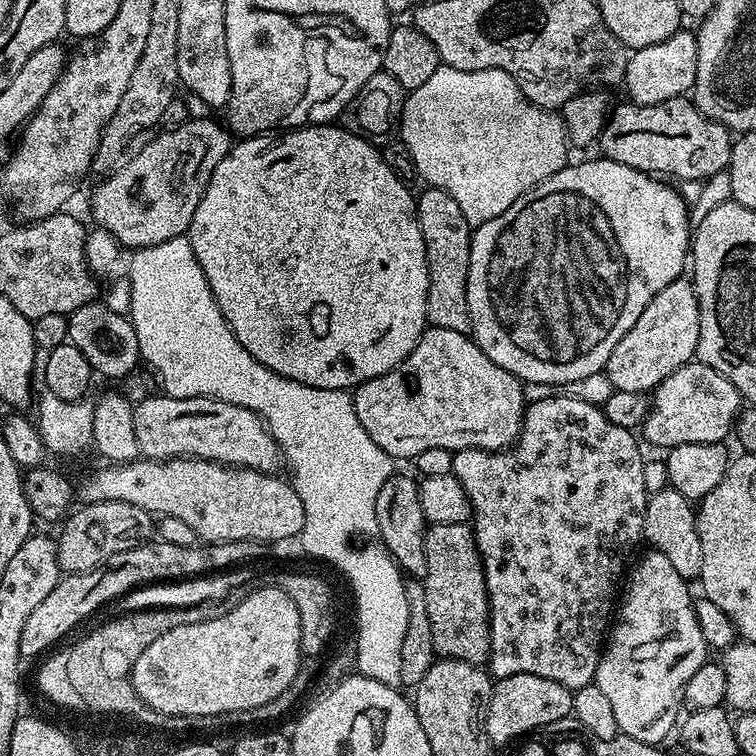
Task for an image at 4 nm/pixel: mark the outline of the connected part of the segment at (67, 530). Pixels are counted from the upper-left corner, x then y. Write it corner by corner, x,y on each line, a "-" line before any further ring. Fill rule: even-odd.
107,500
84,504
78,508
71,511
63,521
62,532
56,538
59,566
67,575
99,568
118,554
147,543
153,537
156,528
153,515
130,502

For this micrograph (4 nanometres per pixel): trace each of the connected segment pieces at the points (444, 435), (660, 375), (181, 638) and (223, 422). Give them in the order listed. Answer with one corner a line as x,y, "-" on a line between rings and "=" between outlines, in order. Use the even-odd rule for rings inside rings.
428,326
420,335
414,350
410,350
401,364
361,384
355,389
352,401
358,422
362,422
366,434
370,434
370,438
374,438
374,442
378,442
378,446
382,446
388,456
397,461
411,461
422,454
422,450
441,448
454,453
467,448
481,448
487,452
498,452
512,447
520,436
520,427
524,421
524,387
517,376
490,362
490,358
482,354
468,332
=
681,278
670,282
638,314
638,322
622,334
622,342
614,346
608,359
606,375
617,392
651,393
674,370
689,363
696,355
698,346
698,298
691,279
=
265,586
257,587
238,606
234,606
228,614
223,614
220,618
213,618
206,622
197,622
193,625
174,626
174,630
166,630
166,634
156,636
142,654
138,654
138,662
134,662
132,675
130,677
131,691
142,698
142,702
147,708
152,708
155,712
161,712
167,716
192,716
192,715
224,715
232,711
254,710
260,706
265,706
272,699
278,697
294,681
294,676
298,673
300,659
300,619
298,618
298,606
290,602
290,598
282,590
=
157,394
145,400
137,399
132,413
140,456
149,460
213,460
215,464
270,473
281,467
276,439
269,434
260,415
248,408
214,398
174,398

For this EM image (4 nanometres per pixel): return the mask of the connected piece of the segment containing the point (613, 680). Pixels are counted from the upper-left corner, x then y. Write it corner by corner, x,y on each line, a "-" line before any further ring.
648,550
637,562
636,569
634,568
635,564
627,577
618,615
611,625
610,635
600,653
594,682
599,690
606,694
611,708
614,709
619,735
641,740
643,744
659,745
664,742
660,740
667,738
667,730
648,727
658,723
676,703
681,703
684,688
690,682
690,678
694,678
700,667
709,663
710,649
702,634
702,626
698,626
694,596
688,593
689,581
681,578
678,570
674,570
674,566
666,559
666,554

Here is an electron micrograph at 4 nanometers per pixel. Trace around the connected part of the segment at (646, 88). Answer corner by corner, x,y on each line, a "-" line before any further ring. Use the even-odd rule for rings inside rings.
681,30
654,46
635,49
629,55
622,85
633,104
661,104
670,98
691,93
698,74
698,42
695,31

